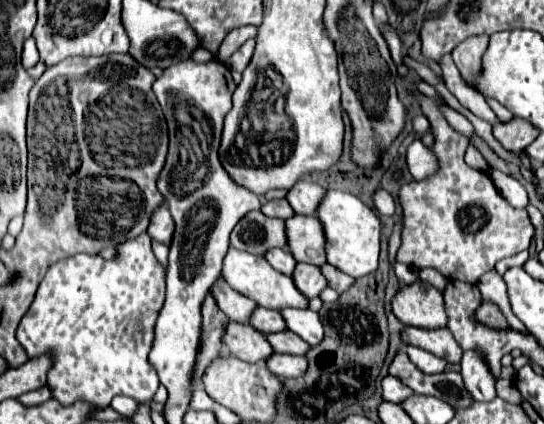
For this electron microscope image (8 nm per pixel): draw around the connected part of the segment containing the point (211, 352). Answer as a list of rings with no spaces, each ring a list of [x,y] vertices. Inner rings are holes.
[[[208,292],[202,304],[202,338],[200,338],[200,348],[196,352],[196,364],[194,364],[194,374],[192,374],[196,382],[202,380],[210,362],[214,362],[214,358],[220,356],[222,334],[226,330],[226,324],[230,322],[230,318],[224,316],[224,312],[214,302],[216,300],[212,292]]]

